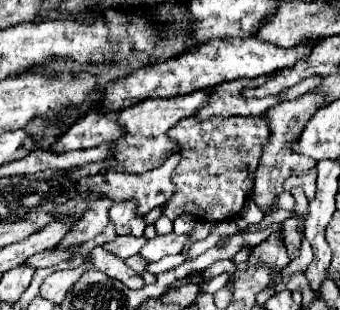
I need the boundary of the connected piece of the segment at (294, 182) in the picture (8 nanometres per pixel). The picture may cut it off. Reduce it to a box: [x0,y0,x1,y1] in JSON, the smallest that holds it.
[284,170,316,200]

